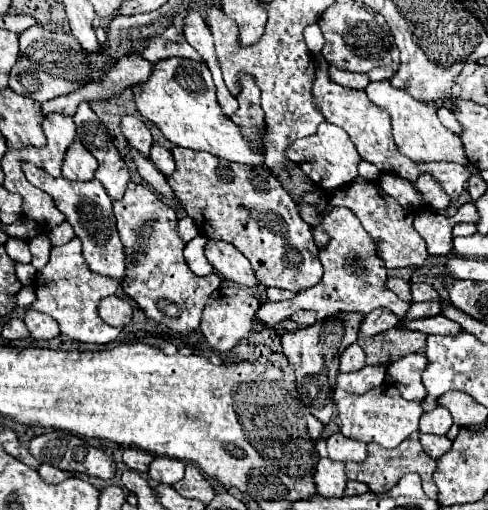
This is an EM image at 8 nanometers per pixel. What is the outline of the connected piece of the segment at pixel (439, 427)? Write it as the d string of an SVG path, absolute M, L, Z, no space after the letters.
M434 407L432 411L426 411L420 417L420 431L422 433L446 435L450 427L452 427L452 417L446 407Z

